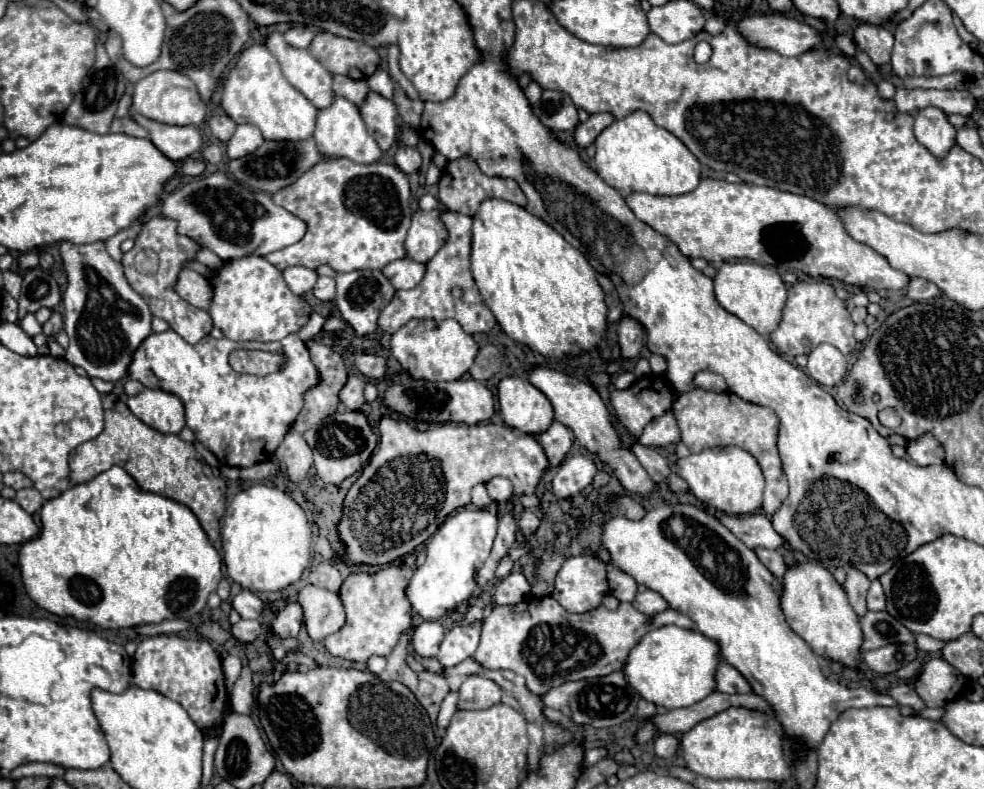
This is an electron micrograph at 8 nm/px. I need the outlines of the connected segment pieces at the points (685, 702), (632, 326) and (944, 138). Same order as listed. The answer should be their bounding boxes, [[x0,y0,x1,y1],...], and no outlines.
[[623,625,719,709],[617,317,643,359],[913,107,955,159]]

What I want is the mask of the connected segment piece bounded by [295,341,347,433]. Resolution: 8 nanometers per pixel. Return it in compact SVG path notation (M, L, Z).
M307 341L307 349L313 355L321 381L305 393L305 405L295 421L295 431L299 433L305 433L337 411L339 391L347 383L347 367L339 353L317 341Z

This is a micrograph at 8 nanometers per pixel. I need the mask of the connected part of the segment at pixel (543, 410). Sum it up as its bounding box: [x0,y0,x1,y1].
[499,377,553,435]

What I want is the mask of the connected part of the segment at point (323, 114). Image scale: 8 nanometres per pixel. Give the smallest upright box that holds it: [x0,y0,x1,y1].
[313,97,383,165]

